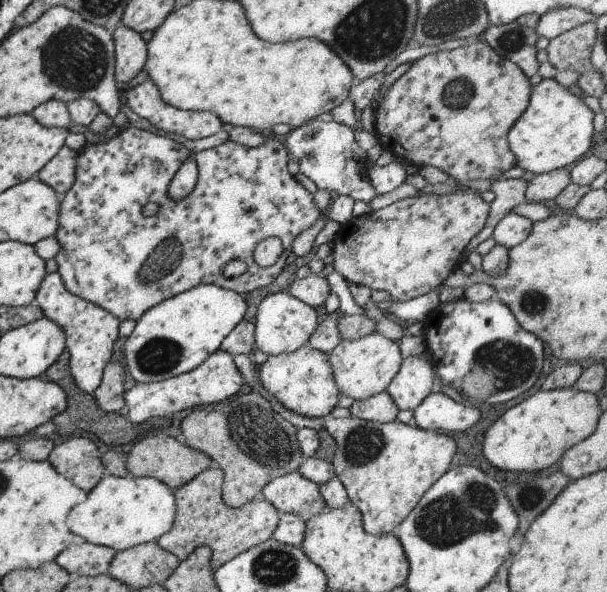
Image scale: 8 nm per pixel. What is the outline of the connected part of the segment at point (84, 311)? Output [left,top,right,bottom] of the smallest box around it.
[34,272,119,394]

